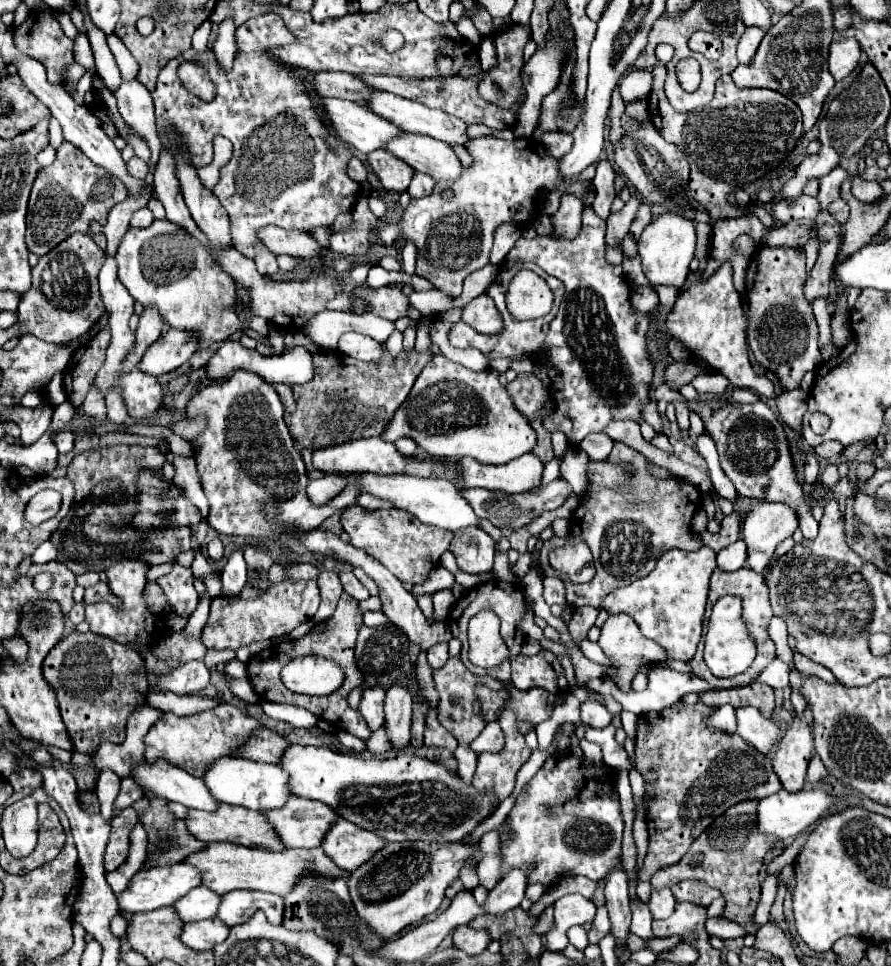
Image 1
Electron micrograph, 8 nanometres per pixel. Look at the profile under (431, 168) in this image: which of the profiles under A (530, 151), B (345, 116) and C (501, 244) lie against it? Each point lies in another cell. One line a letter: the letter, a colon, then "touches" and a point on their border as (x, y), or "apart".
A: touches (458, 179)
B: touches (393, 139)
C: apart

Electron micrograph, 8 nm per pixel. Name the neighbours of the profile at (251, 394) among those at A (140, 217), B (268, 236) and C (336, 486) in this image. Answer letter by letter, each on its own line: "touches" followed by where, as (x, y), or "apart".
A: apart
B: apart
C: touches (329, 500)

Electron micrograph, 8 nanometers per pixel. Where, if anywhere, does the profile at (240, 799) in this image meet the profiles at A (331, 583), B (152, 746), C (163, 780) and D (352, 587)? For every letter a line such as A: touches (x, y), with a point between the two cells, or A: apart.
A: apart
B: touches (216, 761)
C: touches (210, 791)
D: apart

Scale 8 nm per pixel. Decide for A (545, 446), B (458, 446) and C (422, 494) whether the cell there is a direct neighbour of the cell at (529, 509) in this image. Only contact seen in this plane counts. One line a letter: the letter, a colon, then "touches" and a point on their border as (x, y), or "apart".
A: apart
B: apart
C: touches (468, 503)

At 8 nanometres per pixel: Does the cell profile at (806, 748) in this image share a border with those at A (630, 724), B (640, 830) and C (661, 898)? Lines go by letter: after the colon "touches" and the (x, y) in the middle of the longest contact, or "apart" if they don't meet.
A: apart
B: apart
C: apart

